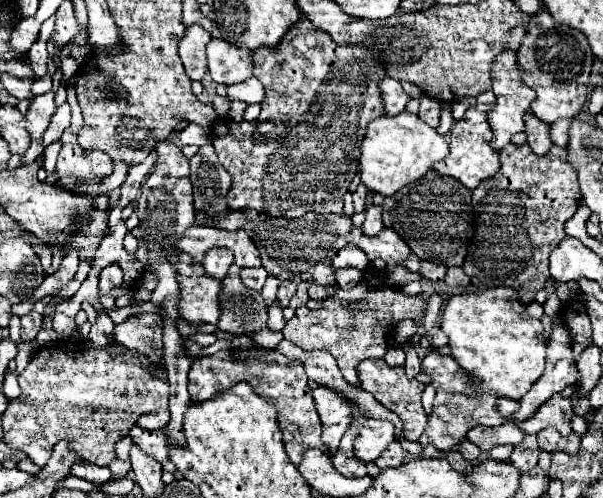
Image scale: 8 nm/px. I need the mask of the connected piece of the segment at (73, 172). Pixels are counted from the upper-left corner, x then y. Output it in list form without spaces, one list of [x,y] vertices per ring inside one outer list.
[[[75,76],[69,80],[69,86],[67,86],[67,102],[71,106],[71,124],[61,136],[63,146],[59,152],[55,174],[59,178],[63,176],[105,178],[113,172],[111,158],[101,150],[83,150],[77,144],[77,130],[81,128],[81,110],[77,104],[77,96],[73,92],[73,84],[75,84]]]

